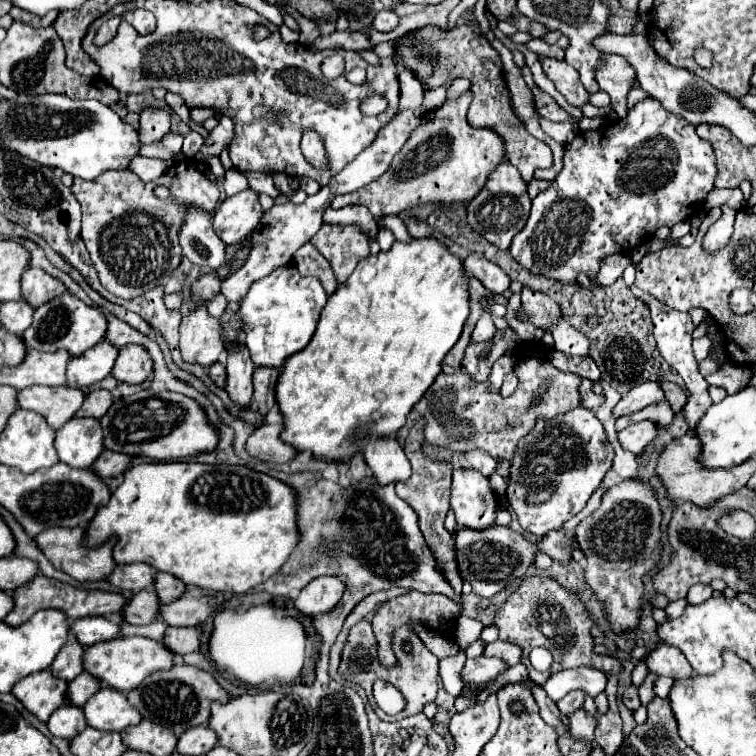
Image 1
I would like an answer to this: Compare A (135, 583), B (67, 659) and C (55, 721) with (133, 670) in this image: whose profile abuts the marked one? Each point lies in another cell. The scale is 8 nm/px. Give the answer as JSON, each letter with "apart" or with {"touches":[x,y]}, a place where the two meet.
{"A":"apart","B":{"touches":[81,659]},"C":"apart"}

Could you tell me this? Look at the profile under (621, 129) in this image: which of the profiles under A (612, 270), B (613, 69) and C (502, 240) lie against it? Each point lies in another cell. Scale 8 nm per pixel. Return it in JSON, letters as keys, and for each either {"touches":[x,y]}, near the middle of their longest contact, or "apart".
{"A":{"touches":[604,258]},"B":{"touches":[624,117]},"C":{"touches":[523,225]}}

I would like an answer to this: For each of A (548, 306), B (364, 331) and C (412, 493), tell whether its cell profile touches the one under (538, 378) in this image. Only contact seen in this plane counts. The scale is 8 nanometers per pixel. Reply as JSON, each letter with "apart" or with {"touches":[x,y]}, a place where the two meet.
{"A":"apart","B":{"touches":[426,390]},"C":{"touches":[422,428]}}

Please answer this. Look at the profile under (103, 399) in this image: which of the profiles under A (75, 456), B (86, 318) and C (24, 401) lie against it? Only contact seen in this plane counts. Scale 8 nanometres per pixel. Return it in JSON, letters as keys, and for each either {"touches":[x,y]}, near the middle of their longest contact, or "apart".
{"A":{"touches":[92,417]},"B":"apart","C":{"touches":[83,401]}}

